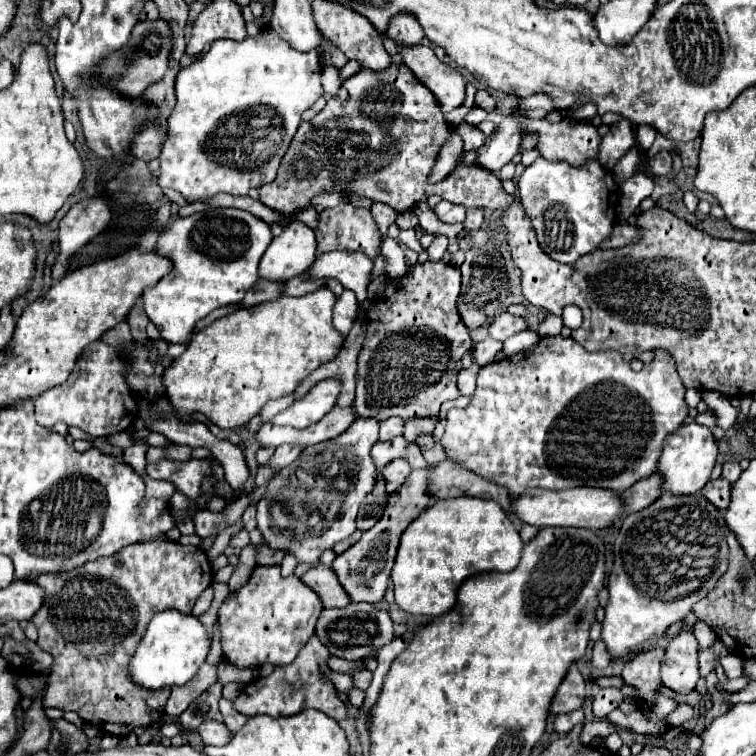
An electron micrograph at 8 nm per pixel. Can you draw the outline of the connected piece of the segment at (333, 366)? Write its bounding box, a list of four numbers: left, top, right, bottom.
[294,320,364,408]

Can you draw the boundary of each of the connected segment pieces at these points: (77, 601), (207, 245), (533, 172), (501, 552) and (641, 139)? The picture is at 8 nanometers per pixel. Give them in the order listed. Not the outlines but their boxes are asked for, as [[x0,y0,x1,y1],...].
[[32,540,212,736],[144,208,272,344],[518,158,618,264],[392,498,520,616],[636,124,656,150]]

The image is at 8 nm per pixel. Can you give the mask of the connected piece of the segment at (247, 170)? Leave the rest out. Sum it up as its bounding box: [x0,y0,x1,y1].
[158,28,324,202]

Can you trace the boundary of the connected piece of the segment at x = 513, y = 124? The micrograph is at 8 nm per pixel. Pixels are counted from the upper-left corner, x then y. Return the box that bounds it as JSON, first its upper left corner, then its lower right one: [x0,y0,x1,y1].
[478,110,524,174]

